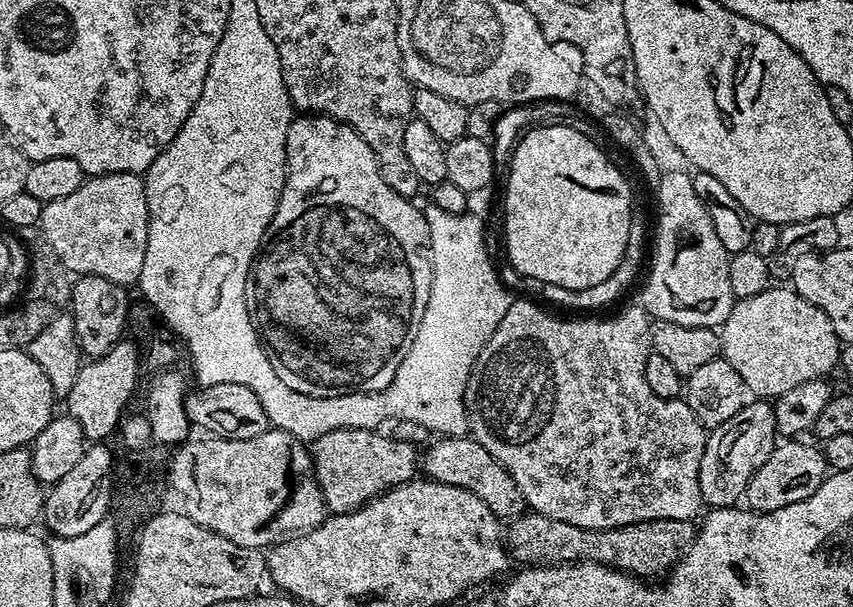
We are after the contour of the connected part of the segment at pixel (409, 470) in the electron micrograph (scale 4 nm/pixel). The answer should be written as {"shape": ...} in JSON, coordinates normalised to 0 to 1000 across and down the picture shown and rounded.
{"shape":[[[402,705],[387,708],[387,715],[377,715],[365,727],[366,779],[377,807],[386,845],[413,843],[489,783],[491,740],[481,727],[472,722],[463,725],[448,713],[435,705]]]}

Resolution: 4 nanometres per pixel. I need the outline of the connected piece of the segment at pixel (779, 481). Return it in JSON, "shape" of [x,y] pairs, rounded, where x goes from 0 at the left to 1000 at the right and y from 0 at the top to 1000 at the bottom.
{"shape":[[[924,722],[911,730],[903,755],[898,755],[893,768],[889,768],[884,787],[879,787],[877,804],[871,814],[871,822],[880,842],[917,840],[917,834],[926,834],[931,827],[950,820],[950,814],[954,814],[954,807],[964,801],[967,784],[973,778],[971,763],[966,758],[966,746],[955,730],[941,731],[940,727],[938,722]]]}

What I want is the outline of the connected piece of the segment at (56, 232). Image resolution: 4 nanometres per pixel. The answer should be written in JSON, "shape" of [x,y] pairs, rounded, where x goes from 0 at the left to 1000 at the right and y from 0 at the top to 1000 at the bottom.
{"shape":[[[135,283],[104,290],[87,320],[68,326],[68,333],[50,338],[47,346],[46,376],[62,407],[73,435],[90,456],[114,455],[129,458],[129,465],[155,471],[161,466],[165,428],[171,425],[174,397],[174,334],[168,288],[157,283]]]}

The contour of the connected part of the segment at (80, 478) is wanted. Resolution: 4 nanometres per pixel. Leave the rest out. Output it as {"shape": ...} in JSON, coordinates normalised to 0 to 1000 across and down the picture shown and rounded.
{"shape":[[[122,728],[104,730],[93,761],[55,809],[49,850],[62,881],[98,880],[125,852],[134,792],[134,755],[127,735]]]}

